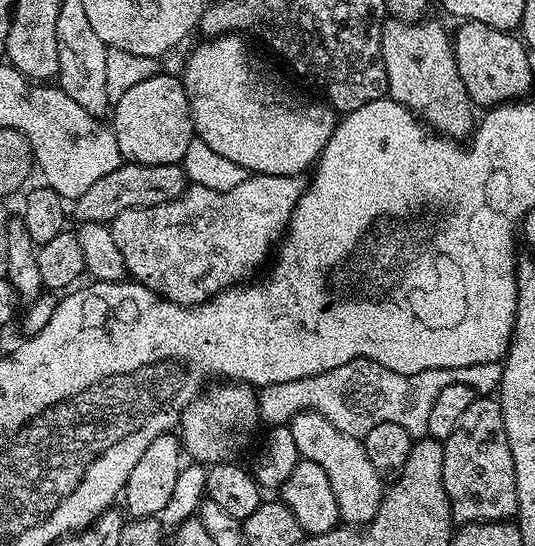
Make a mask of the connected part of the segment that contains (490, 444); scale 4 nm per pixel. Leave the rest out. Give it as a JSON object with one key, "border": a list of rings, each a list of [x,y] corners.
{"border":[[[477,398],[458,418],[454,434],[443,441],[442,482],[450,498],[452,519],[457,525],[488,524],[491,520],[511,521],[516,516],[518,494],[514,458],[506,438],[499,399]]]}

